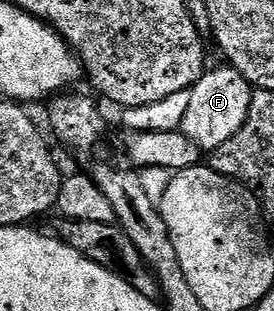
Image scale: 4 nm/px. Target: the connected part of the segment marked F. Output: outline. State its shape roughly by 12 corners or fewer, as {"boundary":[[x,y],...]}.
{"boundary":[[235,69],[203,72],[180,132],[219,149],[248,119],[252,86]]}

